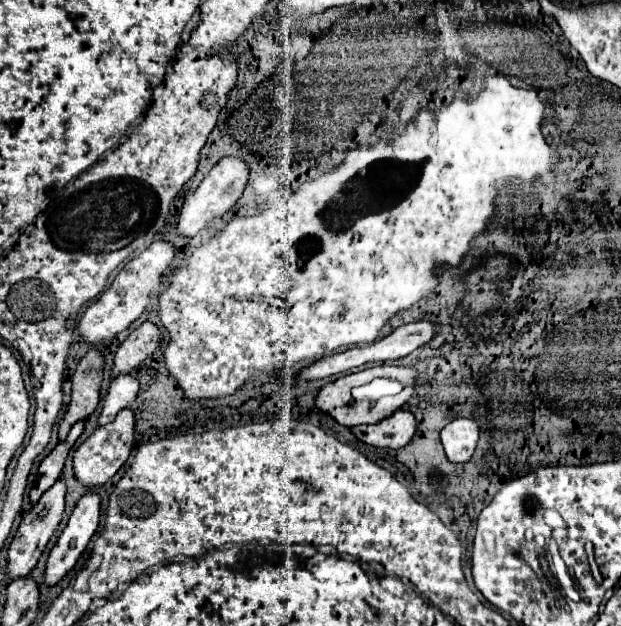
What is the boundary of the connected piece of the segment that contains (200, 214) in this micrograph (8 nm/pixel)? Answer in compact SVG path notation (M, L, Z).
M222 158L212 170L210 174L200 182L200 186L194 190L194 194L190 194L184 200L184 206L180 210L178 216L178 234L184 238L192 238L198 234L198 230L206 228L208 222L212 222L216 216L226 214L242 196L244 188L246 188L246 180L248 180L248 166L240 160L240 158Z

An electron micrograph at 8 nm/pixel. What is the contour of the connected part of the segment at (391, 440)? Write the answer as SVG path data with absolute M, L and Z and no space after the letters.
M396 410L392 416L368 424L368 426L352 426L352 434L370 446L376 448L404 448L416 434L416 420L408 410Z

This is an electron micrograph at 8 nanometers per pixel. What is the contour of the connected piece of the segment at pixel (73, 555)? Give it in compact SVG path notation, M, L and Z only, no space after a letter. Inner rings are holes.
M86 494L78 500L68 526L64 528L62 536L50 550L44 584L54 586L58 584L78 562L80 554L86 550L86 544L94 536L100 524L100 498L96 494Z

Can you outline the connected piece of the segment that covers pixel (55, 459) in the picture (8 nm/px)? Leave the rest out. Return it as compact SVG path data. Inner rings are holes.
M76 422L76 424L72 426L68 438L66 438L64 442L60 442L60 444L42 460L38 484L36 484L36 488L30 490L30 504L32 504L32 506L42 498L42 494L44 494L50 486L54 486L54 484L60 480L62 468L64 468L64 460L66 460L70 448L74 446L74 442L78 440L78 436L80 436L82 432L84 432L84 422Z

